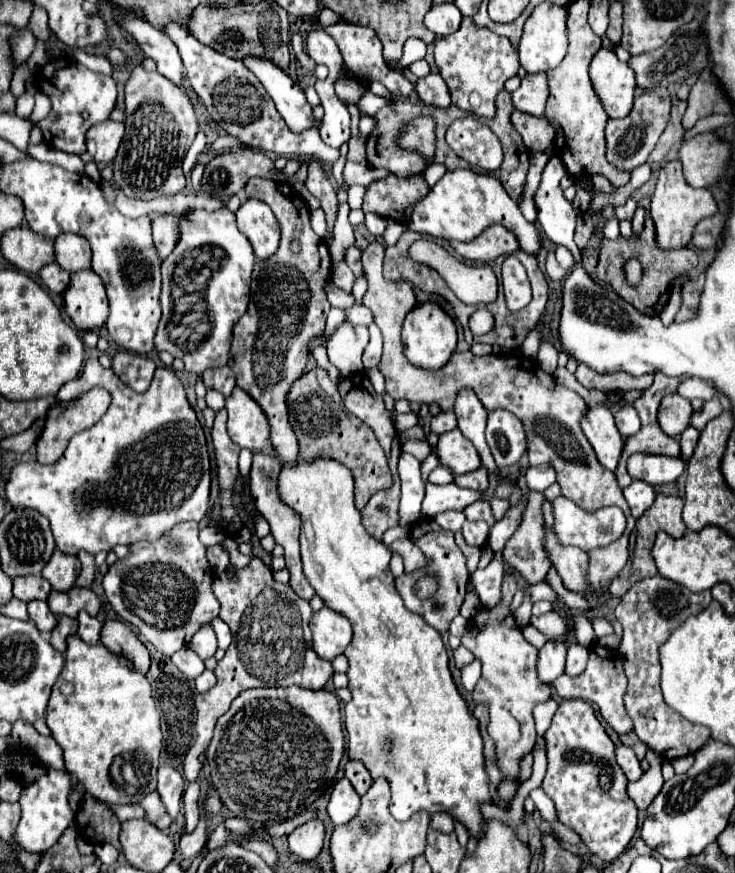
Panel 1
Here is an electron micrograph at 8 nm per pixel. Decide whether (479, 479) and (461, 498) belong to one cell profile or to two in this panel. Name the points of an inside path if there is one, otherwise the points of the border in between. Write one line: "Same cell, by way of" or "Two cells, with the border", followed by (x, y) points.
Two cells, with the border (454, 481), (456, 482), (456, 485), (458, 485), (458, 487), (475, 489), (484, 492)

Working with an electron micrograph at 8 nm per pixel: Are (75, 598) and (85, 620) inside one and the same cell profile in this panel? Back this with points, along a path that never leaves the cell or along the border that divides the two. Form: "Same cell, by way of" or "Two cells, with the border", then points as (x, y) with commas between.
Two cells, with the border (77, 618), (78, 613), (81, 612), (81, 610), (87, 611), (90, 615), (96, 616)

